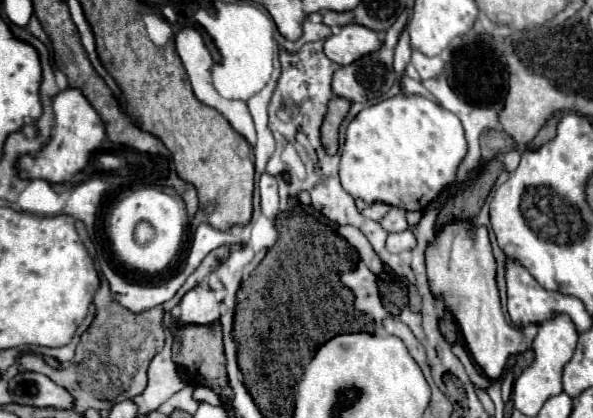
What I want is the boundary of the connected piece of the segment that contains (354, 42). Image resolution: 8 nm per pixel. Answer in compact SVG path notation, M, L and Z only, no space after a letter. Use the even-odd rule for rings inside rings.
M345 25L339 33L325 41L325 53L339 65L351 65L367 53L375 53L383 47L383 39L373 29L363 25Z

